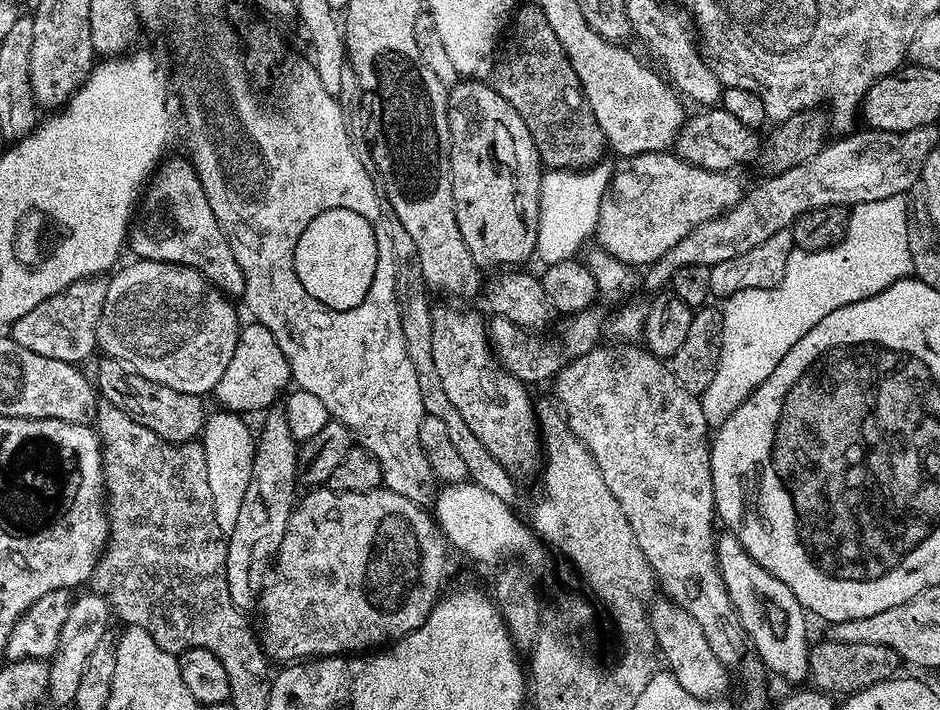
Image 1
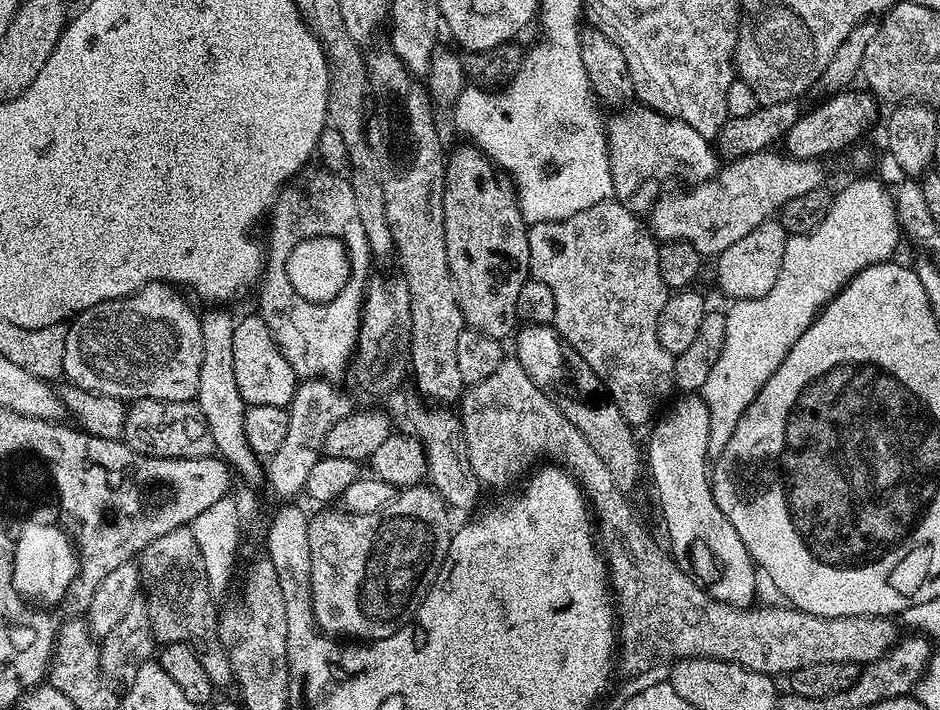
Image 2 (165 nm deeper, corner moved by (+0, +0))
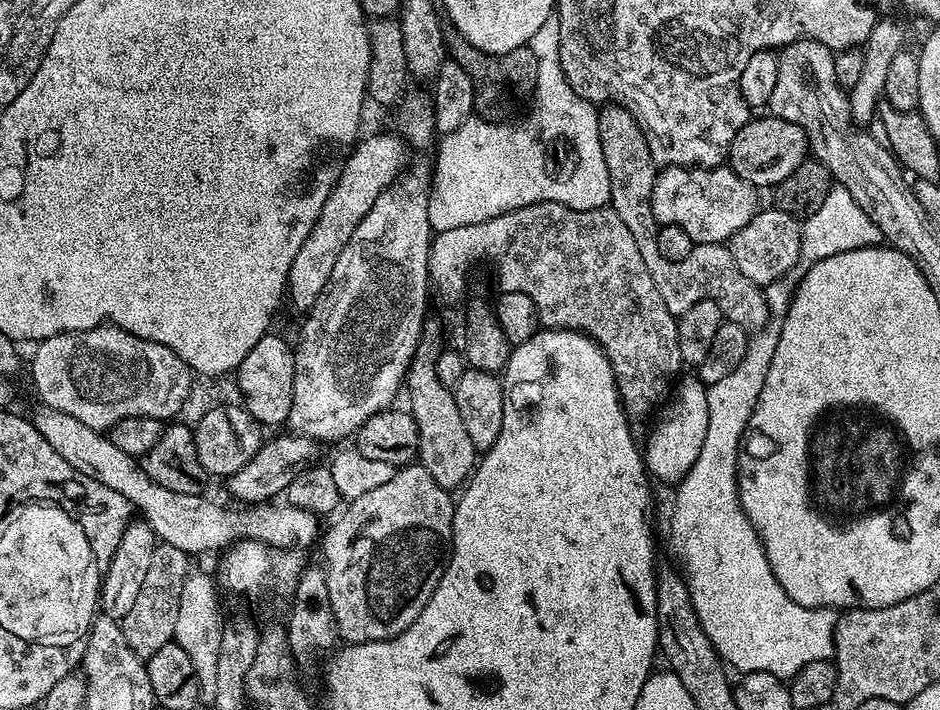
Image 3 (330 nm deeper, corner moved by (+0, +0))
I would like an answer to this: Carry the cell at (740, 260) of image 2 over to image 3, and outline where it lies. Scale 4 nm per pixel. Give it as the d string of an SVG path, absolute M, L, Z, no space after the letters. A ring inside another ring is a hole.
M769 206L768 209L757 211L756 217L748 222L746 226L734 234L731 240L727 241L726 247L732 251L734 262L742 274L759 286L773 284L776 280L781 280L783 276L789 275L793 271L792 267L800 264L800 230L802 224L799 219L783 212L781 208Z

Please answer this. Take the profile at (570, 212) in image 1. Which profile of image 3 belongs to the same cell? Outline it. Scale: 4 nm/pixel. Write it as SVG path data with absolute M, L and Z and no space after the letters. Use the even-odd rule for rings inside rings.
M556 19L542 22L538 34L534 34L531 48L538 60L538 78L536 88L530 95L532 109L525 120L517 124L491 124L488 120L473 118L462 122L458 130L439 137L428 202L433 233L486 222L498 214L543 200L558 202L574 210L603 208L611 201L610 174L606 158L602 158L598 108L582 99L572 89L570 82L566 82L560 61L560 31Z

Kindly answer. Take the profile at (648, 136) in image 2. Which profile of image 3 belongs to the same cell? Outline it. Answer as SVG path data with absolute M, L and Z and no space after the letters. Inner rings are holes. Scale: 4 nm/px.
M668 166L656 177L650 197L652 217L657 225L682 226L693 245L724 244L756 217L757 189L747 184L731 168L677 168Z

